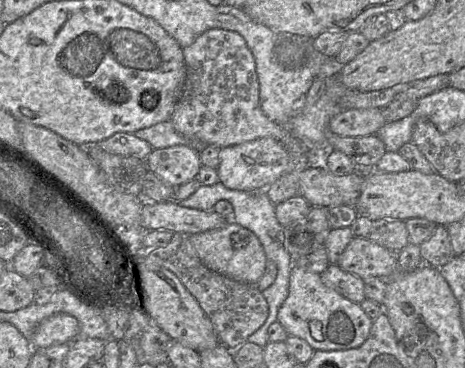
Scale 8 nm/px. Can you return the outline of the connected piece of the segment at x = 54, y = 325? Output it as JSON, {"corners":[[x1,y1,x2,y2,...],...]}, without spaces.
{"corners":[[55,314,44,319,35,329,31,344,34,349,72,342,79,333,78,320,68,314]]}

